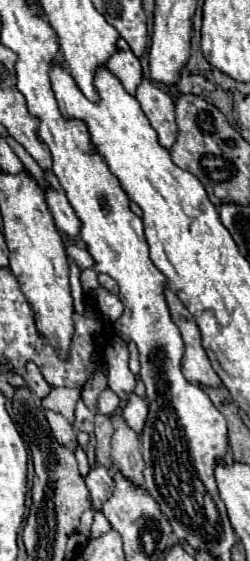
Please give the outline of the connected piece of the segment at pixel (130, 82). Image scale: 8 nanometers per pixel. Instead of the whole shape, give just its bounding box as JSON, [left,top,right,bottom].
[108,51,142,95]

